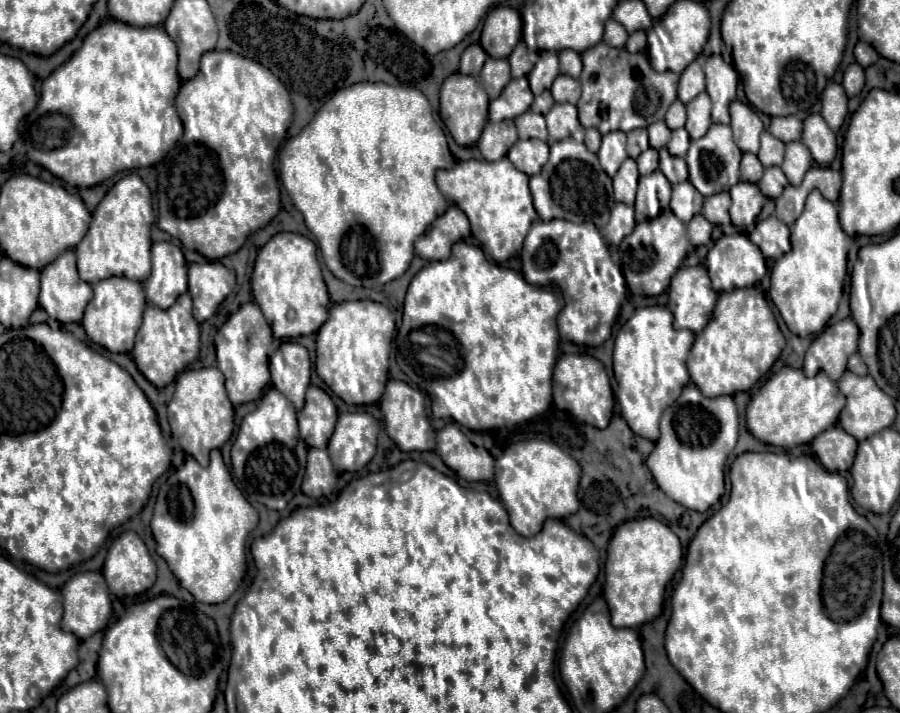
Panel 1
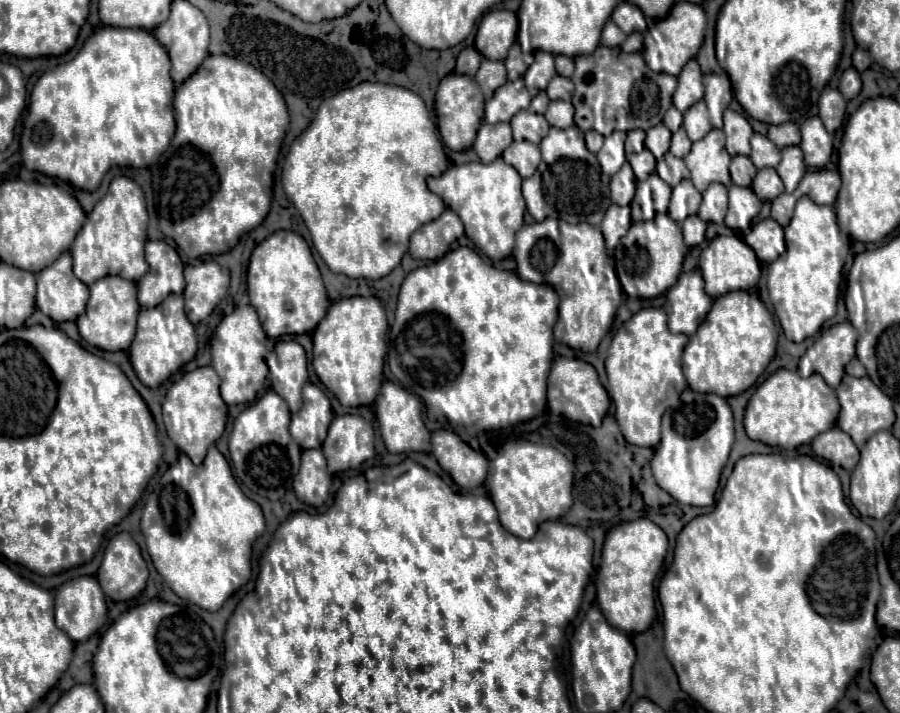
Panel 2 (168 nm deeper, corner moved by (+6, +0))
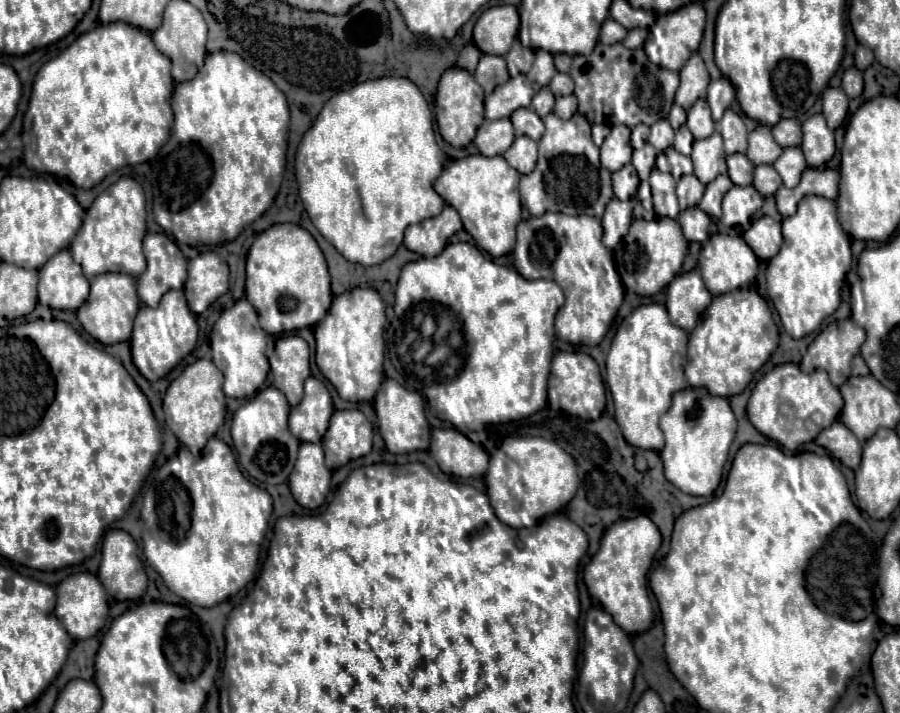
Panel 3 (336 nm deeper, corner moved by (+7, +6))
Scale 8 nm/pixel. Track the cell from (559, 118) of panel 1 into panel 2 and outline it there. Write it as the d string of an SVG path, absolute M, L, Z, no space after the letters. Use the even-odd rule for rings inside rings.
M552 101L544 117L546 117L546 121L548 121L552 127L566 129L566 127L572 127L572 125L574 125L574 107L572 107L572 103Z

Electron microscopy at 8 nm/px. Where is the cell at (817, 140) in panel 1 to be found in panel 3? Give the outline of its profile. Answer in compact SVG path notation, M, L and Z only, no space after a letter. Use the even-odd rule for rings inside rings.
M811 115L807 121L803 121L801 149L809 167L823 167L827 161L831 161L835 155L835 139L833 131L825 123L825 117Z

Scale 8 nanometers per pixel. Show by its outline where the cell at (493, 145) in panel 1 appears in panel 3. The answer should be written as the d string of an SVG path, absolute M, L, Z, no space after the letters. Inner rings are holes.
M485 119L483 125L477 129L477 137L473 143L485 157L495 157L503 155L505 149L509 149L509 145L513 143L513 139L515 135L509 119L497 119L497 121Z

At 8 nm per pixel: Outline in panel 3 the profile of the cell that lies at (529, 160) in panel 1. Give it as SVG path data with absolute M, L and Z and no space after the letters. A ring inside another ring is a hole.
M517 137L513 145L503 153L503 157L519 173L531 173L533 165L537 163L537 143L529 137Z

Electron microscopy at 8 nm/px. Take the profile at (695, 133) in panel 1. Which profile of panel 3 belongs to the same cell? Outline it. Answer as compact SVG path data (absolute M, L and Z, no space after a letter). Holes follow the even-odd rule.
M705 99L695 101L687 111L687 127L695 139L705 139L715 131L715 123L711 119L711 109Z

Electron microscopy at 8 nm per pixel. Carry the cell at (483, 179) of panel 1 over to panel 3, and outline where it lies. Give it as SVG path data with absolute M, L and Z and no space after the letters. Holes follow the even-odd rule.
M469 155L459 161L451 161L435 181L435 191L445 203L457 209L465 231L471 235L475 245L482 251L501 257L507 255L515 245L515 229L521 221L521 201L517 191L519 173L509 163L497 157Z

